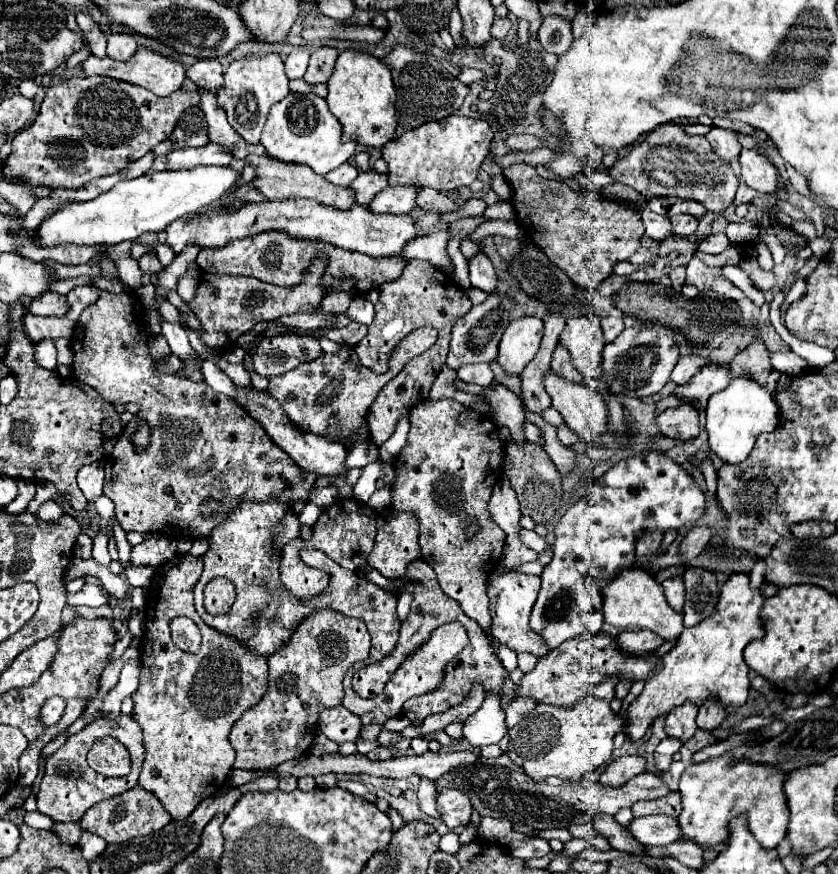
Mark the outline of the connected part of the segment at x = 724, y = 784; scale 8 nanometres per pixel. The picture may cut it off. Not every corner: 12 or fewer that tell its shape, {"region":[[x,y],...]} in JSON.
{"region":[[729,755],[679,781],[679,841],[721,853],[745,815],[763,849],[787,829],[785,773]]}

